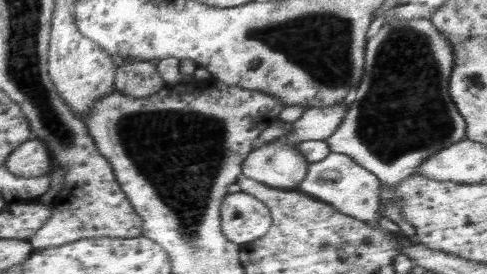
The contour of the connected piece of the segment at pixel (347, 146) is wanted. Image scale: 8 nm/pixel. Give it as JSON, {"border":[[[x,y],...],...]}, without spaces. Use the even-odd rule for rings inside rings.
{"border":[[[417,18],[413,20],[392,20],[389,24],[383,26],[381,30],[377,31],[375,36],[372,36],[367,41],[364,75],[362,76],[355,92],[352,94],[347,114],[341,121],[339,128],[337,128],[329,138],[324,139],[324,141],[329,145],[332,152],[346,154],[347,156],[351,155],[351,158],[355,160],[356,163],[359,163],[361,166],[367,168],[367,170],[373,172],[375,176],[378,176],[382,184],[386,184],[386,186],[399,184],[406,176],[412,174],[417,168],[417,164],[419,164],[419,162],[413,162],[411,166],[395,166],[395,164],[397,164],[395,160],[397,160],[399,156],[403,156],[405,152],[411,152],[411,150],[433,148],[433,146],[435,146],[435,150],[441,150],[449,145],[458,143],[464,138],[464,132],[466,129],[465,119],[459,114],[459,111],[457,111],[457,108],[450,97],[449,77],[452,73],[453,61],[454,54],[451,43],[446,39],[445,35],[442,35],[442,32],[439,32],[437,28],[434,27],[434,24],[430,19]]]}

